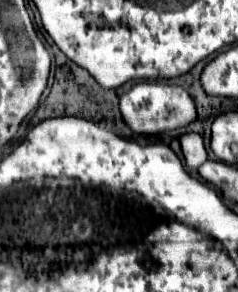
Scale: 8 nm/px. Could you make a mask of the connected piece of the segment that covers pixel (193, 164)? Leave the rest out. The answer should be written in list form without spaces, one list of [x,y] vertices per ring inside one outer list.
[[[186,132],[180,136],[180,144],[182,144],[182,154],[184,154],[188,170],[196,172],[208,160],[208,154],[204,148],[204,138],[196,132]]]

